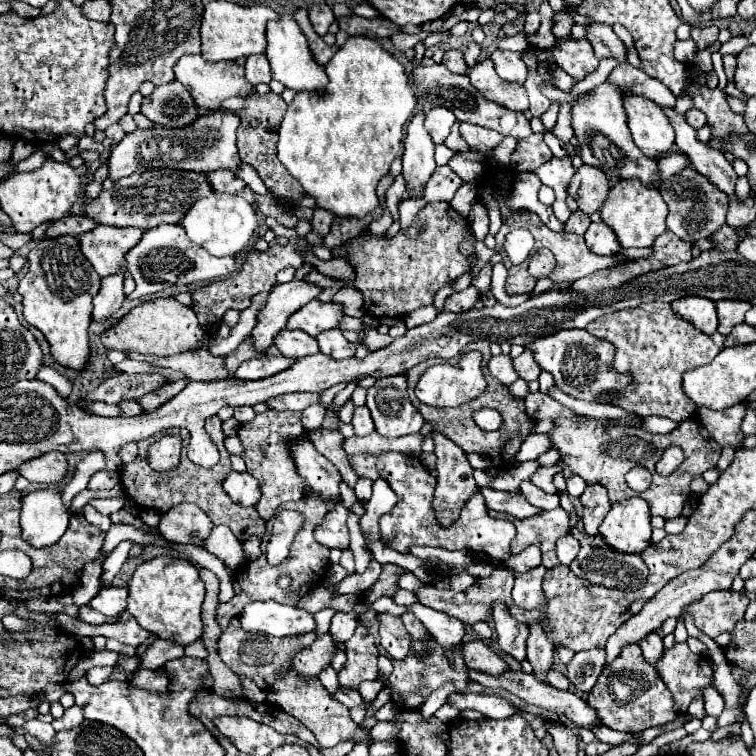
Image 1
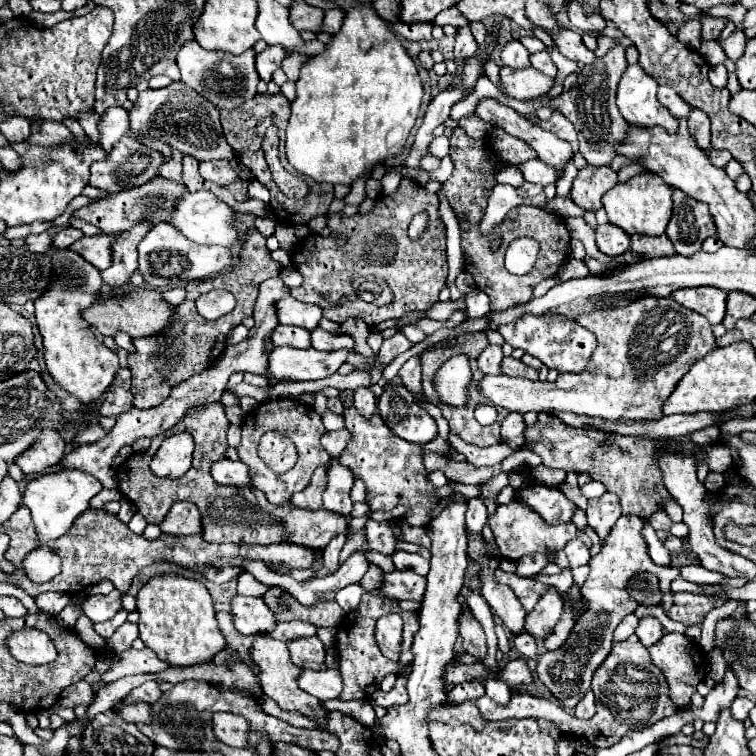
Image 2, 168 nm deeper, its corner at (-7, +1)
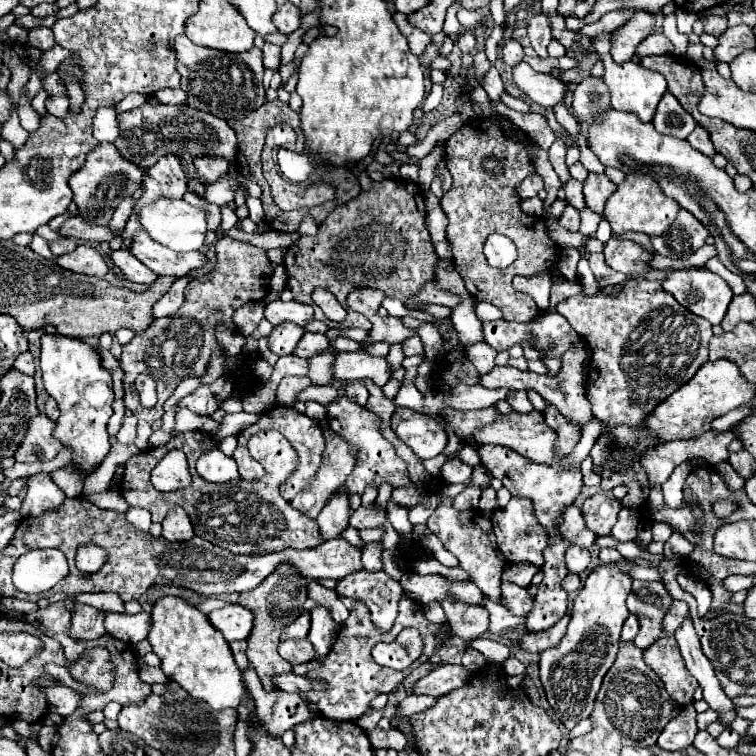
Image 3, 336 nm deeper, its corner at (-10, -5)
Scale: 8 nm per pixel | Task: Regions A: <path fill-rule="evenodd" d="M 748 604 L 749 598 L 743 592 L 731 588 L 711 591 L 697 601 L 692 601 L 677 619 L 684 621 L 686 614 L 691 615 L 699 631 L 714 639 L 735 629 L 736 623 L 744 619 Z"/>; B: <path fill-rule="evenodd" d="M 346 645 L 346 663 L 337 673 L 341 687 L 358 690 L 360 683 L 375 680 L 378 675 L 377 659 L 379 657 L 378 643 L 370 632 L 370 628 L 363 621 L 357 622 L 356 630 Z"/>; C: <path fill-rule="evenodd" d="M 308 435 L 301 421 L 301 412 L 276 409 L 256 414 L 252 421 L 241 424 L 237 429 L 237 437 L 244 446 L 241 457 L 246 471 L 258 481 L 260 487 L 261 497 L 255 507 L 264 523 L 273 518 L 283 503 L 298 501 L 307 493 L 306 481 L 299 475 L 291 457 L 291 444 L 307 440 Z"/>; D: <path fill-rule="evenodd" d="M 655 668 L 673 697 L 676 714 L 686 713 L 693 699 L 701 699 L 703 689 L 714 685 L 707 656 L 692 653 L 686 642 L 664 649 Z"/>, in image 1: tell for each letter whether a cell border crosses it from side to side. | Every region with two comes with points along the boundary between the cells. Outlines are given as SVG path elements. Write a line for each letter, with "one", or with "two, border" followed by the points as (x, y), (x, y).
A: one
B: one
C: one
D: one

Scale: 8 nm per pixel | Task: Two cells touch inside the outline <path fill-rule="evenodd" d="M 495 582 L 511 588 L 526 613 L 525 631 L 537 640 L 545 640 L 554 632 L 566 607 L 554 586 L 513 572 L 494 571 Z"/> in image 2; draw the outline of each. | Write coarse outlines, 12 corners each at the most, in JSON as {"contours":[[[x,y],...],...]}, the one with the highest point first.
{"contours":[[[494,571],[511,588],[525,613],[554,586],[513,572]],[[556,589],[526,613],[525,631],[537,640],[554,632],[566,607]]]}

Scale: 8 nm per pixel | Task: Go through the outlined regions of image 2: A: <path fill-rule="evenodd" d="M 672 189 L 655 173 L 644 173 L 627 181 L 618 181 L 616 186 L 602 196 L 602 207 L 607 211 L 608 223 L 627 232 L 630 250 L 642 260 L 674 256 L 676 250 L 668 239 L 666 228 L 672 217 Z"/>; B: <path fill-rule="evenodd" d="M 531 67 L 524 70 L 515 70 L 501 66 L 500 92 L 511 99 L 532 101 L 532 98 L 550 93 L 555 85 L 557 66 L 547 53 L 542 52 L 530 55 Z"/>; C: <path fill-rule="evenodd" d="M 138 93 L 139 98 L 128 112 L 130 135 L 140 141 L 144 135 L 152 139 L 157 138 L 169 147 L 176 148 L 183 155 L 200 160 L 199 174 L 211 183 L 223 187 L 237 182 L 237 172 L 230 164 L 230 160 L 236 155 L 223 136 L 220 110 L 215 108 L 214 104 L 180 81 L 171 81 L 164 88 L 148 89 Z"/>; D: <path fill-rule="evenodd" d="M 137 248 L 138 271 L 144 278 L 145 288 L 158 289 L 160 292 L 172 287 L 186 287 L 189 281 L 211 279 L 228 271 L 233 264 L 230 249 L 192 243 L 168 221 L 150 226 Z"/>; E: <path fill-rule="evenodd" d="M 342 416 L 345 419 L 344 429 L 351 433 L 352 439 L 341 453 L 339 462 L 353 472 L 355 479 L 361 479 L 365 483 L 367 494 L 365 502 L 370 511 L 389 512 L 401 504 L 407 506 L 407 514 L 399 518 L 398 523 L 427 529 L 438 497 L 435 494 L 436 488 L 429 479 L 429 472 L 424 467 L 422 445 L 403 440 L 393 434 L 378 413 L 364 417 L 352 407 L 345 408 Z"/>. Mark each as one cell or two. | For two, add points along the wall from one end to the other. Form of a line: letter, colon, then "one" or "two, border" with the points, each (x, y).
A: two, border (665, 233), (663, 232), (658, 235), (634, 233), (630, 237)
B: two, border (531, 67), (535, 67), (554, 79)
C: two, border (200, 161), (219, 158), (225, 158), (229, 161)
D: one
E: one

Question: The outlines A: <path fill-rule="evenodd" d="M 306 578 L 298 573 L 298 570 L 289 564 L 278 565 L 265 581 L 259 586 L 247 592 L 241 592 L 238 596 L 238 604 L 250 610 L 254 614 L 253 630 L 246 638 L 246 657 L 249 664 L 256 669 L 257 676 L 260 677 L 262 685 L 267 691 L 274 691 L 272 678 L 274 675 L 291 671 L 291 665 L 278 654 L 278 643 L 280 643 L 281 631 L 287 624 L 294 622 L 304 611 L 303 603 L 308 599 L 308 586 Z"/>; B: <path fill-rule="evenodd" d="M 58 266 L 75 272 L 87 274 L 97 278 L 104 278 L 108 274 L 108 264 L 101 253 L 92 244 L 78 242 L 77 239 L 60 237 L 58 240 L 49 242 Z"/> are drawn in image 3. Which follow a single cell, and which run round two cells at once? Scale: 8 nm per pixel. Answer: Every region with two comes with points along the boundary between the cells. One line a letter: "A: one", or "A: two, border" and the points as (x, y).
A: one
B: two, border (79, 242), (71, 251), (55, 257)

